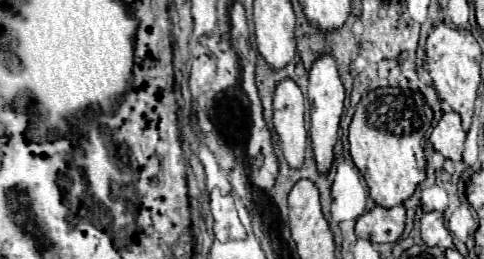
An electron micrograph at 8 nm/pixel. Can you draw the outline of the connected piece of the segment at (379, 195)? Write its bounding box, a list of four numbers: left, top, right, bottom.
[348,87,434,207]

